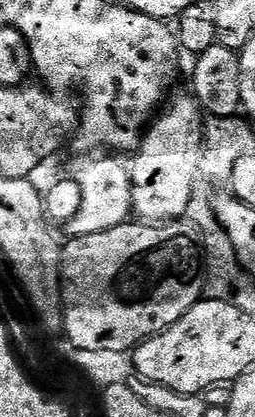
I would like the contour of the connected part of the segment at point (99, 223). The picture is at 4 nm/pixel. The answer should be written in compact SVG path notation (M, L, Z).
M87 156L79 166L77 181L81 188L81 209L65 224L71 238L93 236L109 228L117 228L132 217L133 188L131 167L119 156Z

